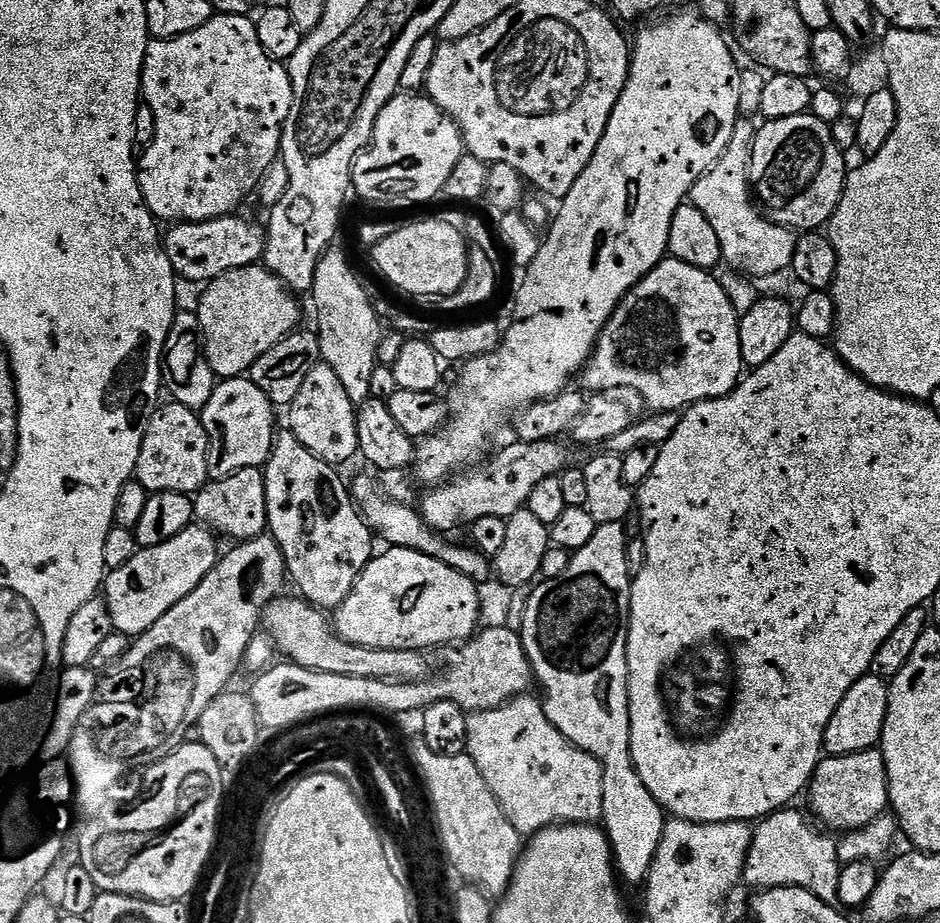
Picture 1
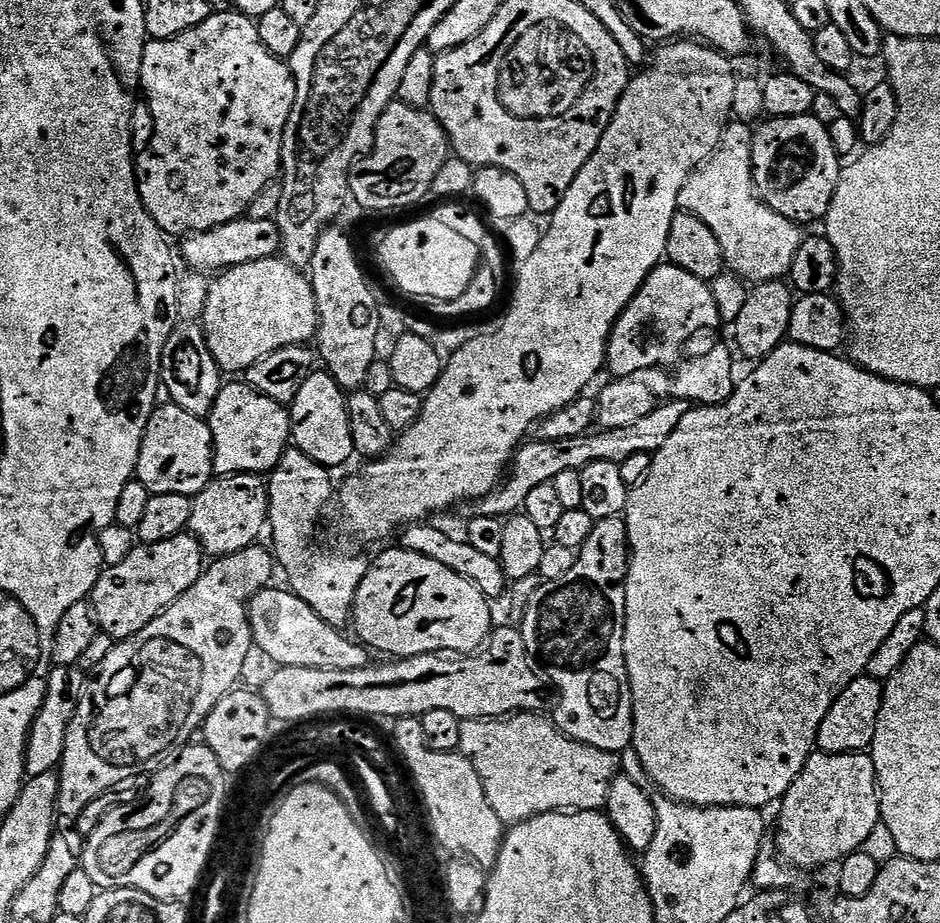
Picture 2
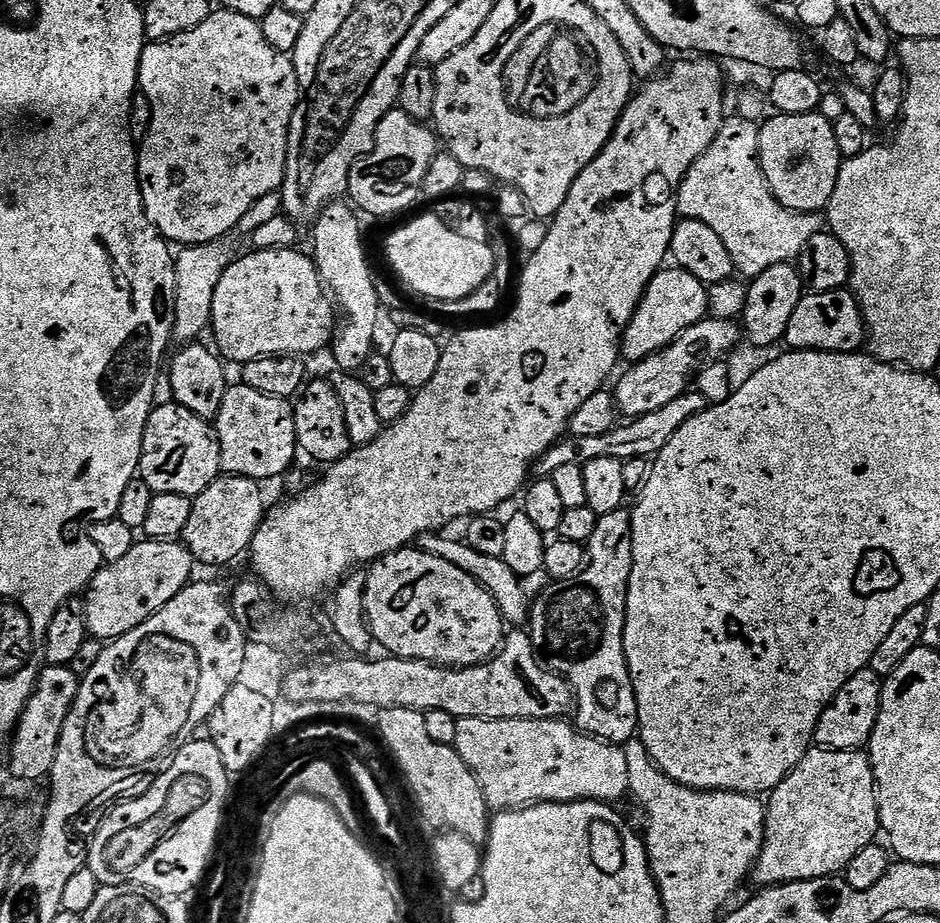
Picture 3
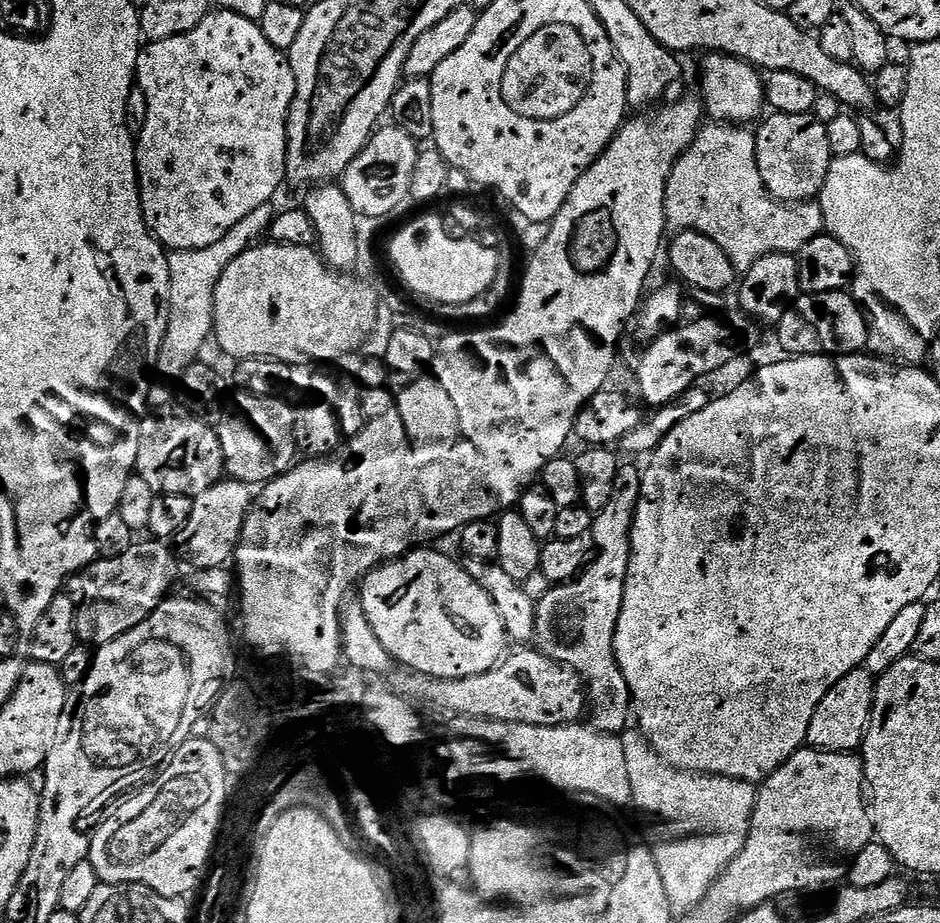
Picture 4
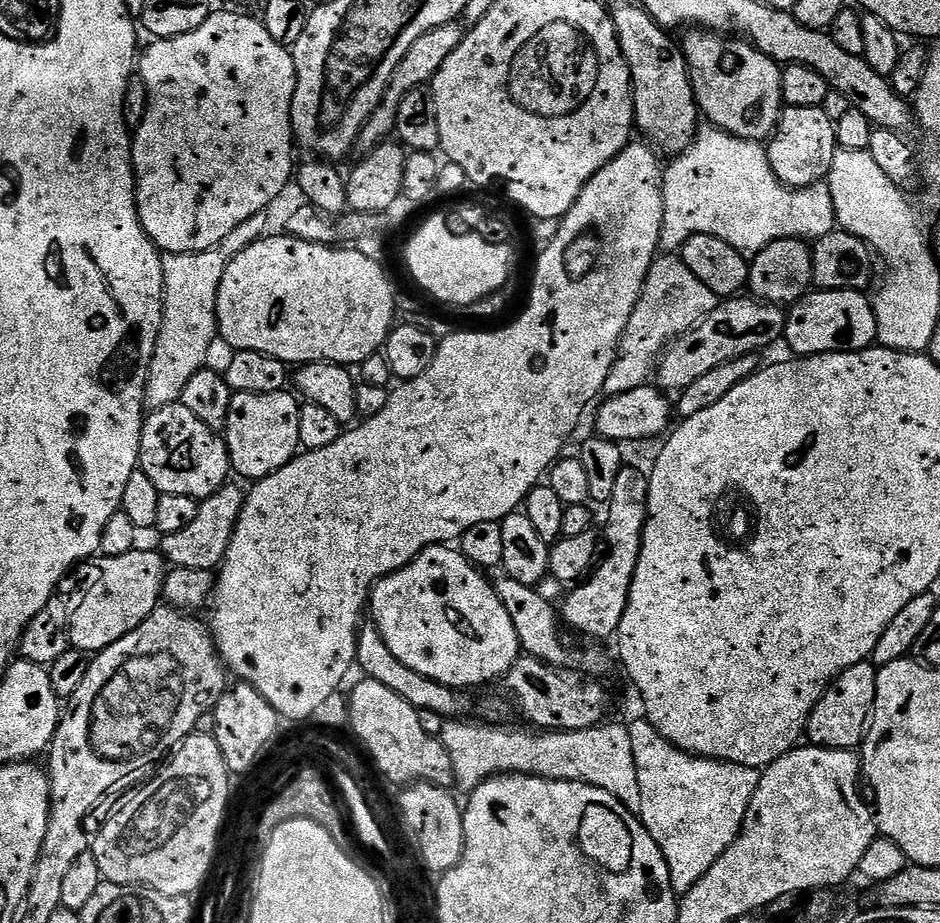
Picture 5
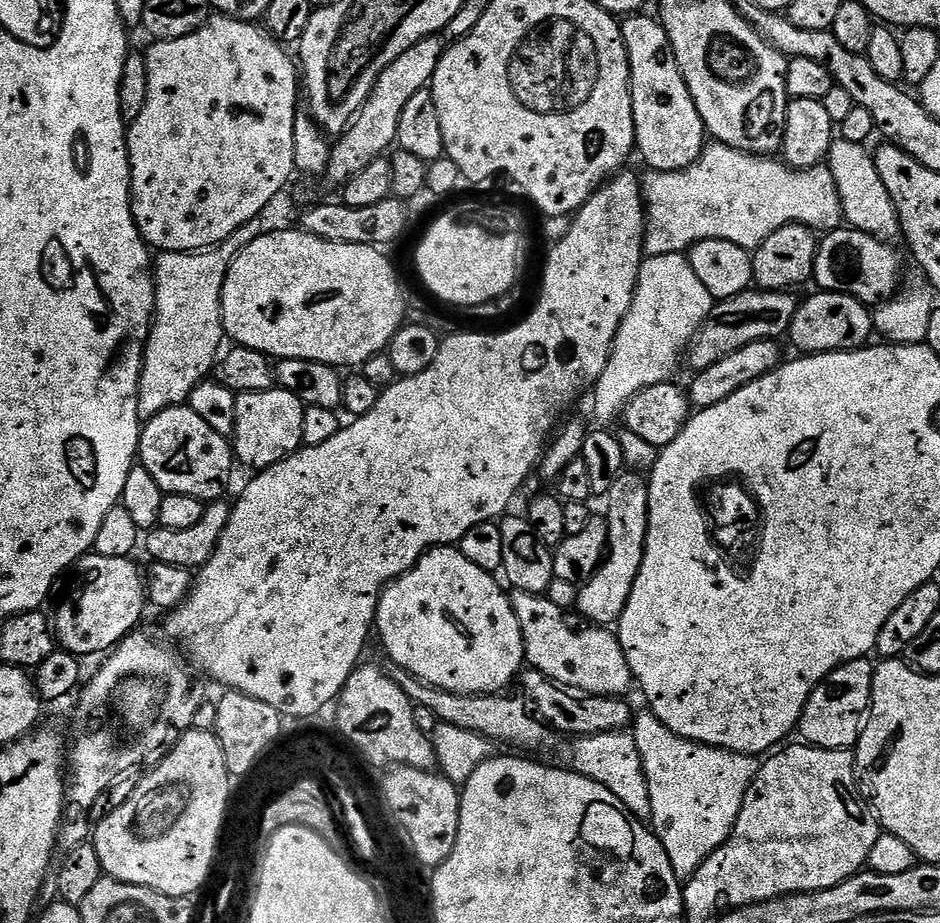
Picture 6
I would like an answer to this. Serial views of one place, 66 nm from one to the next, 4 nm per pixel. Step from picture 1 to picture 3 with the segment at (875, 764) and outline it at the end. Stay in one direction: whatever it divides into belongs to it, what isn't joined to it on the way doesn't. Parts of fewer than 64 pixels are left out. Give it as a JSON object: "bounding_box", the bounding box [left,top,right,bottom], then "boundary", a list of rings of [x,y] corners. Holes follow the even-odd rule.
{"bounding_box":[754,747,880,886],"boundary":[[[813,747],[802,758],[802,762],[798,762],[798,766],[794,766],[794,770],[790,770],[790,774],[786,774],[783,782],[767,797],[766,811],[764,813],[764,845],[760,851],[759,858],[756,860],[754,880],[756,876],[757,885],[767,886],[770,884],[789,884],[795,880],[827,878],[843,873],[847,864],[849,864],[861,850],[866,850],[866,846],[873,844],[880,831],[880,815],[878,814],[878,806],[876,805],[876,779],[872,773],[872,764],[868,761],[867,755],[860,750],[855,752],[833,752],[830,748]]]}

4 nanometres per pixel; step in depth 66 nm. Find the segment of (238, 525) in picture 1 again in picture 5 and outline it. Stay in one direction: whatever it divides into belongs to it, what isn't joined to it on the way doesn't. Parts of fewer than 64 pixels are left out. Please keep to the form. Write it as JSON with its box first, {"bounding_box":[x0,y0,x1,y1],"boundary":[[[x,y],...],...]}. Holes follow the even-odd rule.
{"bounding_box":[158,487,246,571],"boundary":[[[232,487],[220,488],[213,496],[207,496],[200,501],[198,515],[194,517],[194,522],[190,522],[190,526],[178,530],[178,534],[159,537],[158,551],[172,568],[189,567],[190,570],[198,571],[219,569],[220,563],[224,561],[226,550],[230,546],[230,538],[238,526],[238,518],[242,514],[246,495],[243,487],[241,489]]]}

